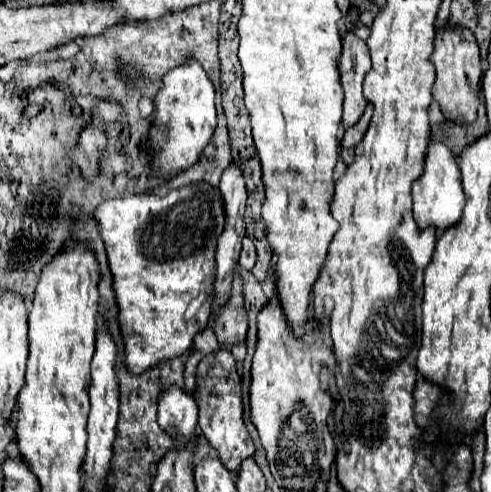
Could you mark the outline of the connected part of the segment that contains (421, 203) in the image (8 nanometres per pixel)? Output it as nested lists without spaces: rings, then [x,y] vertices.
[[[430,140],[426,150],[424,174],[414,184],[414,220],[420,230],[434,228],[436,232],[446,232],[448,228],[460,222],[462,208],[464,208],[464,192],[460,182],[460,168],[454,156],[450,156],[448,148],[442,148],[442,144],[434,144],[434,140]]]

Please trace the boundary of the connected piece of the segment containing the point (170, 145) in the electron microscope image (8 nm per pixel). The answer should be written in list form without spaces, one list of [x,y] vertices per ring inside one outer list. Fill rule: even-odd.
[[[196,60],[180,64],[164,76],[162,90],[156,96],[156,122],[150,128],[148,140],[152,148],[152,170],[156,174],[174,174],[198,162],[202,148],[210,142],[216,128],[214,96],[216,90]]]

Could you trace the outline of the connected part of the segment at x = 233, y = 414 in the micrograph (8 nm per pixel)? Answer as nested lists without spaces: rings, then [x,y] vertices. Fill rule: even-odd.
[[[220,348],[214,354],[202,358],[196,374],[196,390],[194,400],[198,404],[198,426],[206,436],[208,444],[216,450],[220,462],[232,472],[238,474],[242,460],[254,456],[254,442],[242,420],[242,390],[240,376],[236,372],[236,364],[232,354],[226,348]]]

